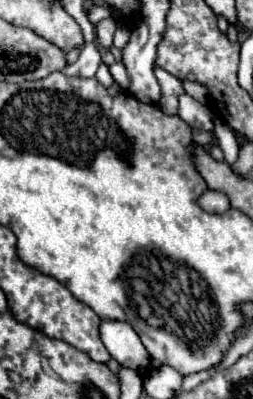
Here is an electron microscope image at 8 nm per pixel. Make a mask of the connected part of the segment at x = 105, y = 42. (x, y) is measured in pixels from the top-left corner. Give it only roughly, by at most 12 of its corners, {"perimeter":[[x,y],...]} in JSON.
{"perimeter":[[114,20],[96,24],[96,42],[102,48],[112,46]]}

